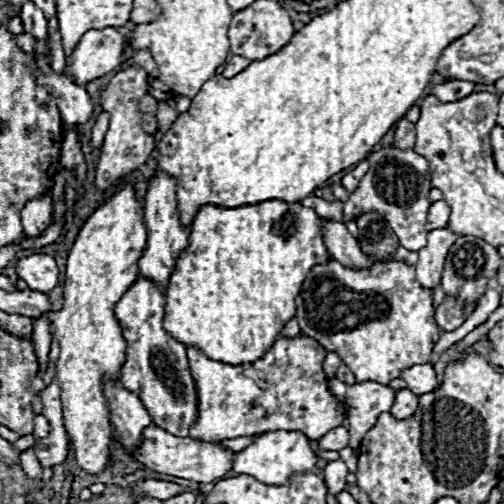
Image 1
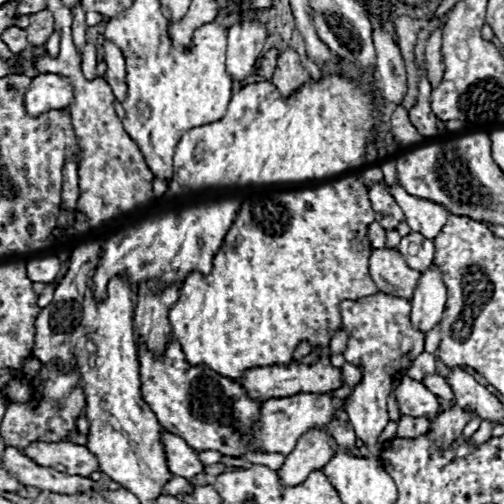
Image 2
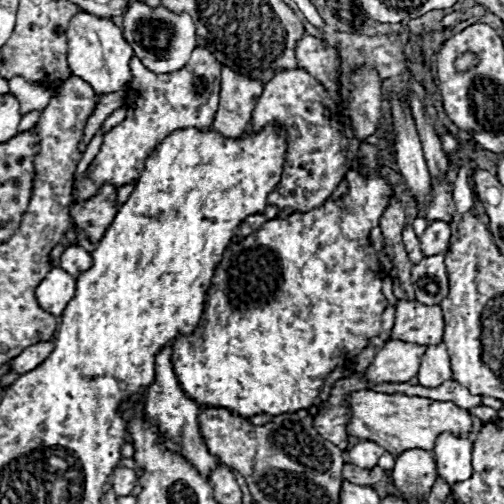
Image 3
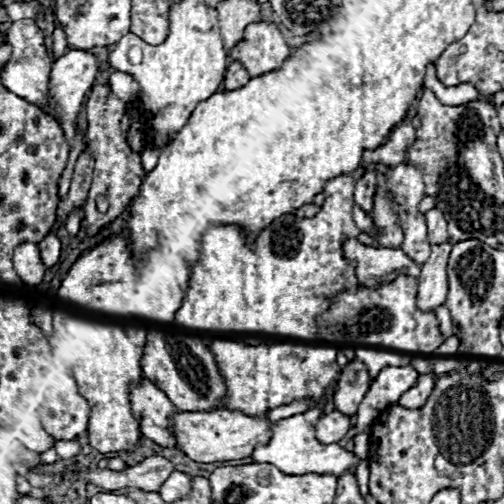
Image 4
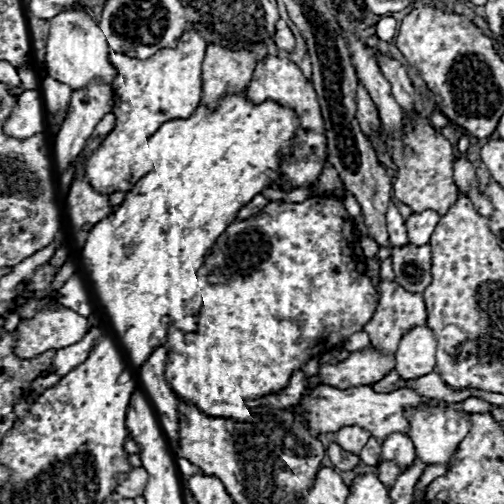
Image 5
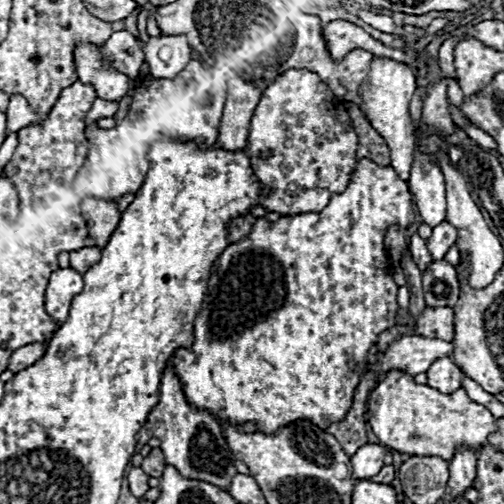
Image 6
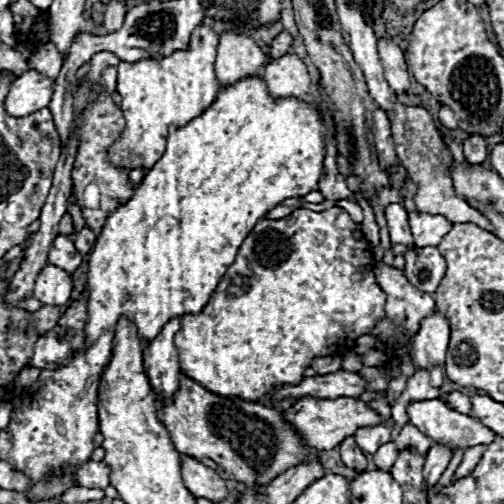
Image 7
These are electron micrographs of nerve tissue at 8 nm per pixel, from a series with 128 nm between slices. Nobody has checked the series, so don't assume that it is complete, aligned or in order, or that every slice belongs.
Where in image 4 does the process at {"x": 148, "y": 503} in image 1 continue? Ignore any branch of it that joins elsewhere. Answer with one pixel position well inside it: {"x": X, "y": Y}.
{"x": 179, "y": 487}

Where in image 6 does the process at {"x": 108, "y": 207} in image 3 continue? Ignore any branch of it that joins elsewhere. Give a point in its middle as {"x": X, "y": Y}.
{"x": 103, "y": 217}

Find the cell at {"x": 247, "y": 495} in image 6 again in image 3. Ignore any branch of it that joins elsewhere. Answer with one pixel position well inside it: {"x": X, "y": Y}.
{"x": 227, "y": 492}

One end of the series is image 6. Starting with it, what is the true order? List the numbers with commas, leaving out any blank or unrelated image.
6, 3, 5, 7, 2, 4, 1

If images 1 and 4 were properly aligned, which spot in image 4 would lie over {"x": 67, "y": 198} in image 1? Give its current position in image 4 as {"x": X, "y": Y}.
{"x": 58, "y": 226}

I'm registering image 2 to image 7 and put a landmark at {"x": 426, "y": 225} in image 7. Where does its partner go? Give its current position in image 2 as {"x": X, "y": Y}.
{"x": 423, "y": 214}

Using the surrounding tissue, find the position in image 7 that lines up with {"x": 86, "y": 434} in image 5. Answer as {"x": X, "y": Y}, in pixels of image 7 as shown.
{"x": 64, "y": 428}

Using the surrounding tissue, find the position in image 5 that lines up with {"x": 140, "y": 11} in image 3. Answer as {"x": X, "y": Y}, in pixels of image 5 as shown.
{"x": 126, "y": 3}

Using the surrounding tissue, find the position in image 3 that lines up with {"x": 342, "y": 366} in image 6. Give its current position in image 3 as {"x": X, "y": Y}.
{"x": 337, "y": 370}

